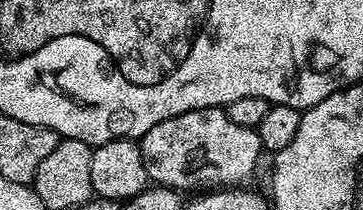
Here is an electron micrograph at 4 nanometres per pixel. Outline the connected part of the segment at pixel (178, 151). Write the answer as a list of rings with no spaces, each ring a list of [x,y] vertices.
[[[217,106],[200,108],[192,112],[184,112],[180,116],[172,116],[156,128],[148,128],[148,132],[140,139],[142,155],[144,156],[144,168],[147,179],[159,186],[167,186],[170,190],[187,192],[209,192],[215,188],[238,188],[246,184],[254,174],[258,161],[264,157],[262,141],[257,129],[253,126],[241,126],[235,124],[226,115],[225,109]]]

